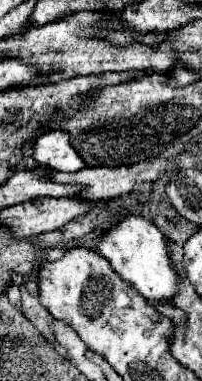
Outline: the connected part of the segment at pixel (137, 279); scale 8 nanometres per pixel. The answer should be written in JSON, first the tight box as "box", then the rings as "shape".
{"box":[99,214,185,326],"shape":[[[131,214],[117,226],[113,226],[113,230],[105,234],[105,238],[101,238],[99,252],[111,262],[121,280],[133,286],[137,294],[143,296],[161,316],[167,316],[175,326],[185,326],[185,310],[175,306],[175,296],[179,294],[179,276],[177,270],[171,266],[167,240],[155,224],[139,214]]]}

